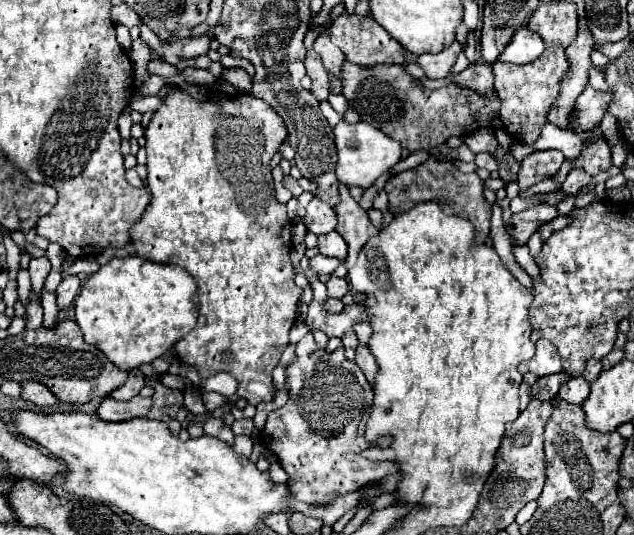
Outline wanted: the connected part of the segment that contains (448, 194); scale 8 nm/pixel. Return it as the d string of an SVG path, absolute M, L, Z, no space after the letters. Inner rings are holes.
M429 158L427 162L419 164L413 170L393 174L385 184L385 192L389 196L389 212L393 216L407 212L417 202L439 200L439 202L451 206L453 216L463 216L475 226L475 244L485 244L485 240L489 236L489 226L491 226L491 204L485 200L483 188L485 188L483 180L475 172L463 174L457 170L457 166L453 162L439 162L435 158ZM429 190L437 190L437 192L429 192Z

